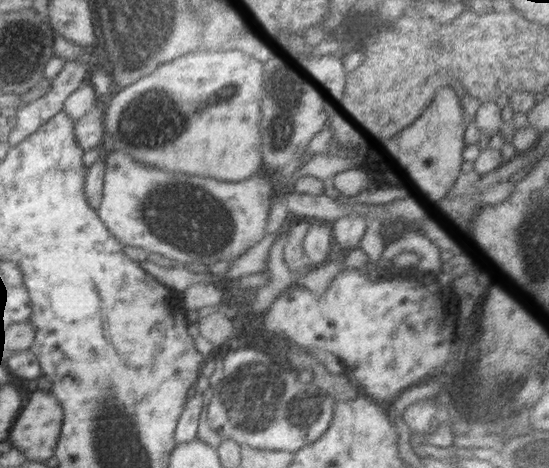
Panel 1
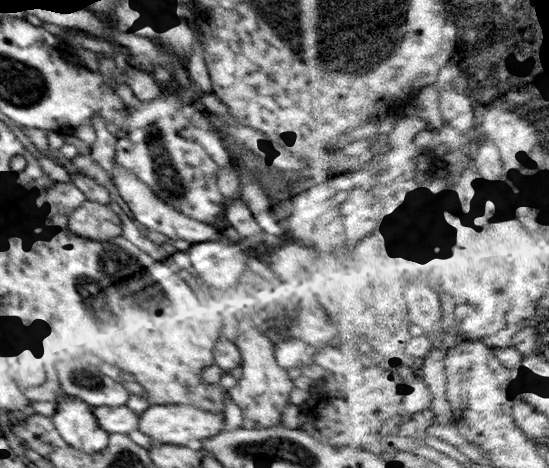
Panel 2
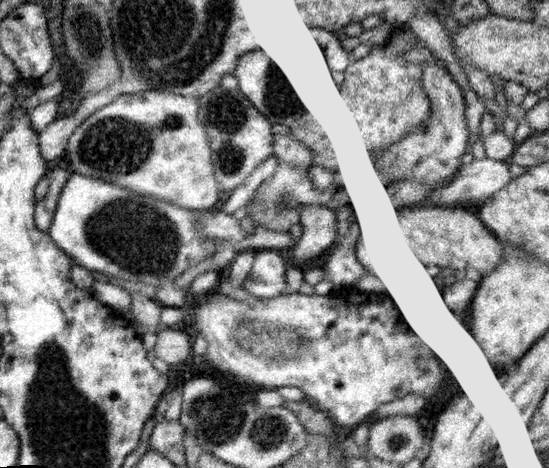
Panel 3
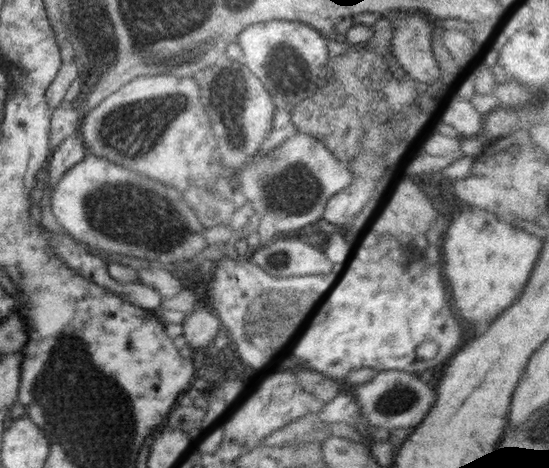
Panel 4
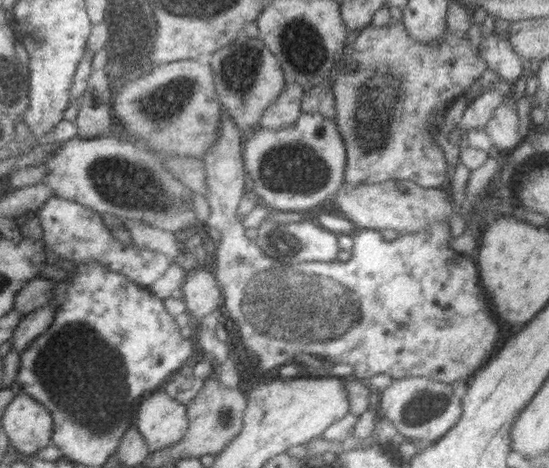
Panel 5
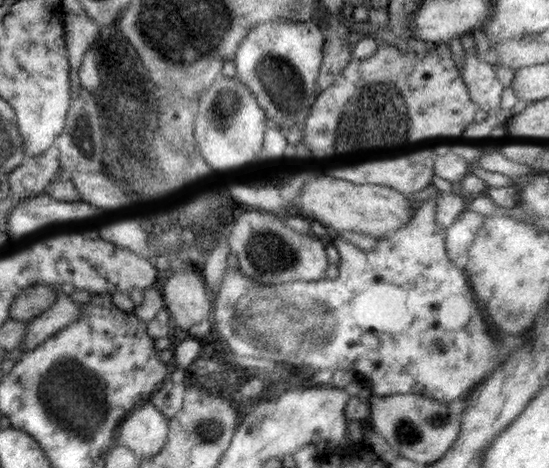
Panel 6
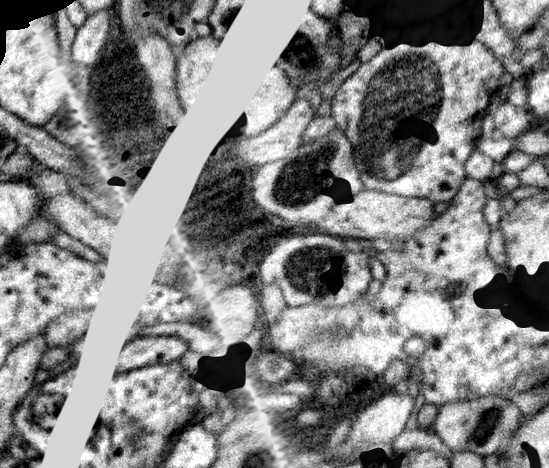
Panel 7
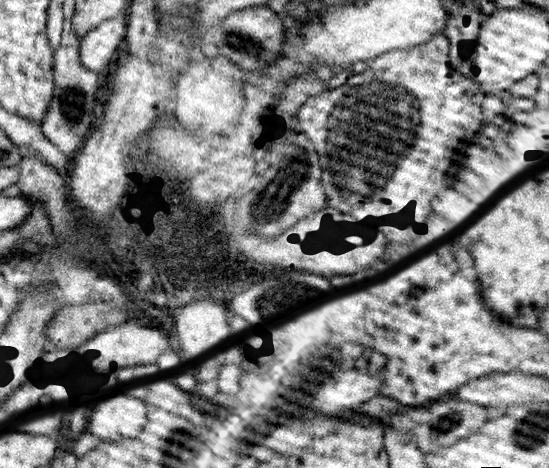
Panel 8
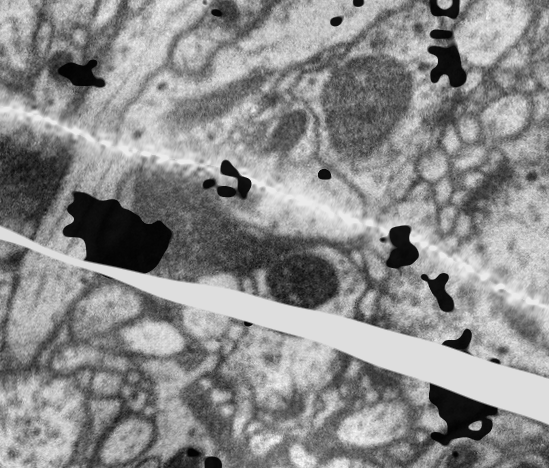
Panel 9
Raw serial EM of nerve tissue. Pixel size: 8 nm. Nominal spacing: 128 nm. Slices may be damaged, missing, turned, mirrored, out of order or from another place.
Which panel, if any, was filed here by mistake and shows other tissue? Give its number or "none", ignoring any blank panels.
2

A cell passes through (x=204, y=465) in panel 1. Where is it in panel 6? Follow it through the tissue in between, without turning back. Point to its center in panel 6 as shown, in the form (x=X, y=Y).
(x=145, y=431)

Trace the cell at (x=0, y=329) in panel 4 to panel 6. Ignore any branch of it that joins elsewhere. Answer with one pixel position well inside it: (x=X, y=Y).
(x=31, y=303)

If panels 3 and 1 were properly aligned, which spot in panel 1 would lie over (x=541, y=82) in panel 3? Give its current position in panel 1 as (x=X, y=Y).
(x=544, y=85)

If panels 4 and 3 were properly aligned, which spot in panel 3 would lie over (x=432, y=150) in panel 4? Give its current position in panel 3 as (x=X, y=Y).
(x=473, y=179)

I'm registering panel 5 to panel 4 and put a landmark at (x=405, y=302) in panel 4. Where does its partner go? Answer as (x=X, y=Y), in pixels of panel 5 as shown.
(x=432, y=307)

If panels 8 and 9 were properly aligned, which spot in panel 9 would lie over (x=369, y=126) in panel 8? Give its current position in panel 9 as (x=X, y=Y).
(x=362, y=99)

